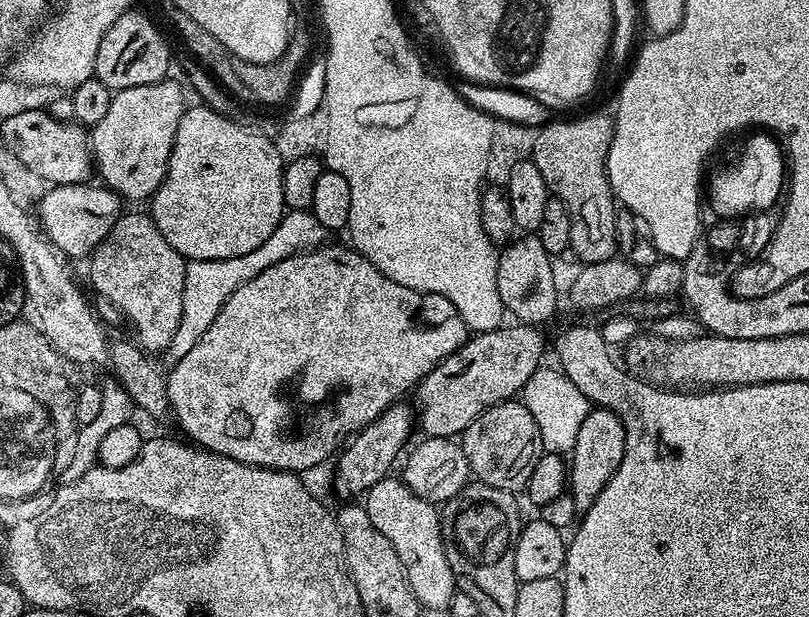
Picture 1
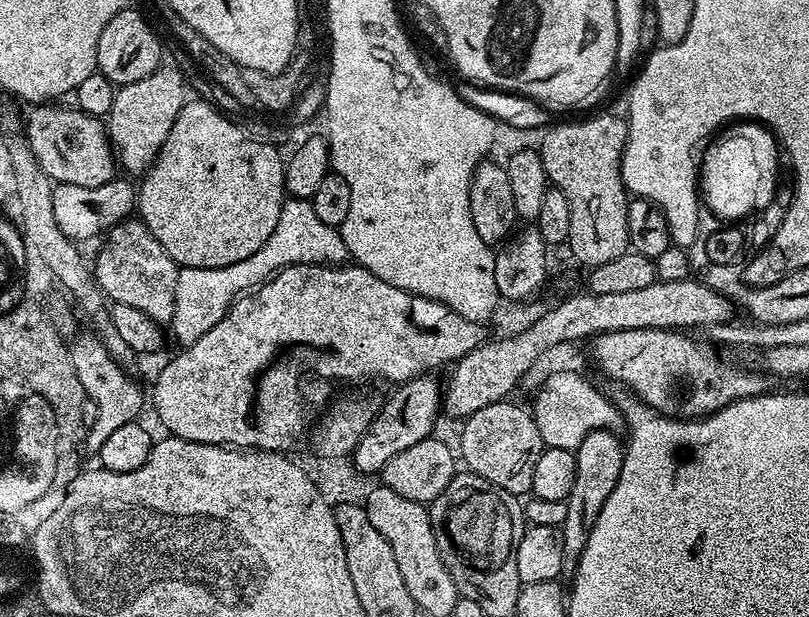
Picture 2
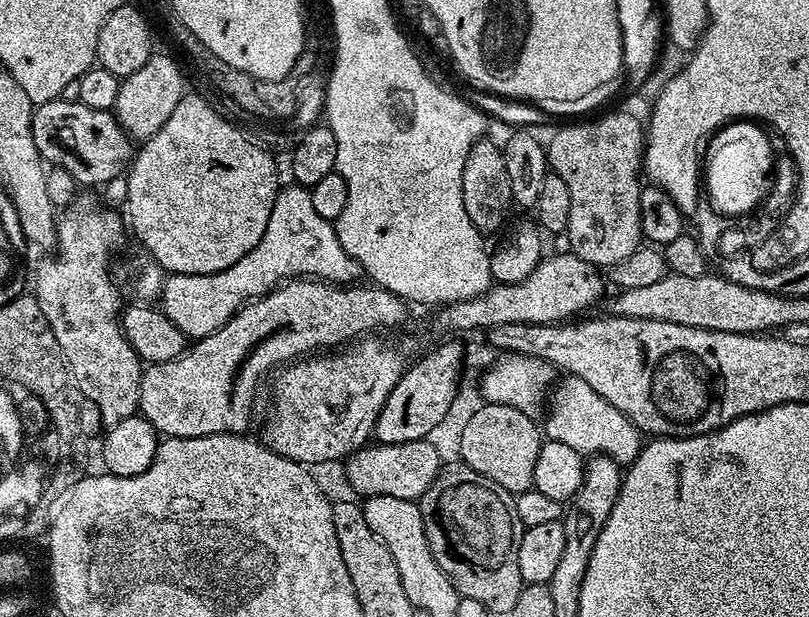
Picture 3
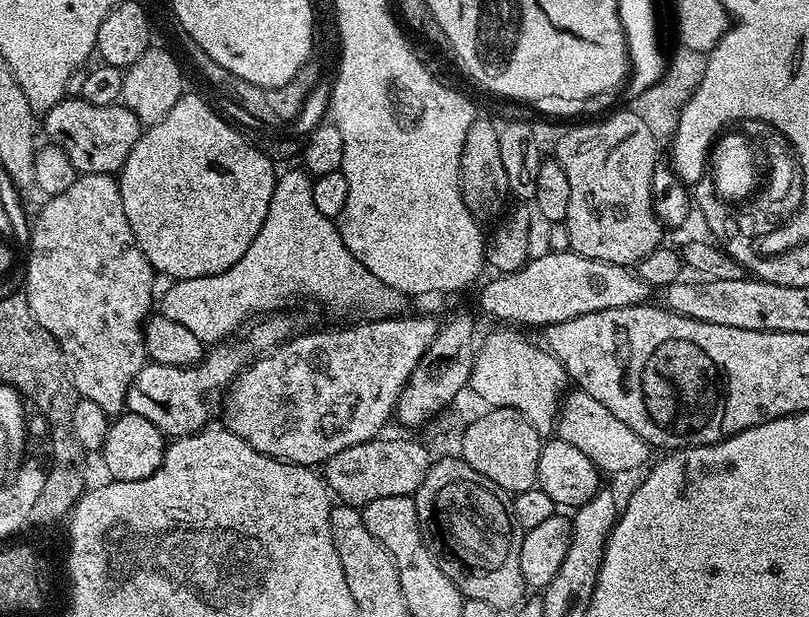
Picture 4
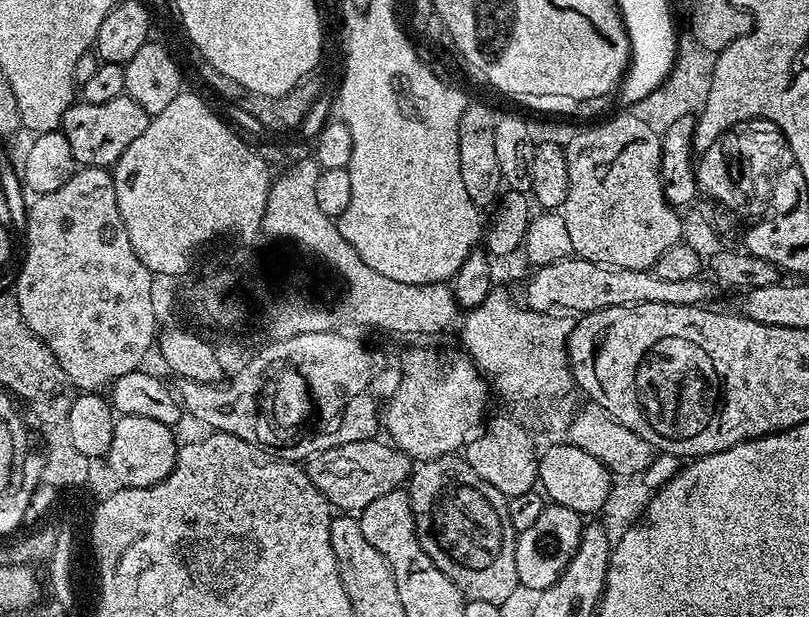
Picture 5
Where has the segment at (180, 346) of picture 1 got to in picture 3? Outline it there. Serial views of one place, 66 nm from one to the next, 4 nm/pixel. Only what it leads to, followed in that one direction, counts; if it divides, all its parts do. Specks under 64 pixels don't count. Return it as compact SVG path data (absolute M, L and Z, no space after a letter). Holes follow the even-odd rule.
M295 182L289 185L276 193L270 222L266 222L266 234L262 234L258 246L254 246L246 258L238 258L234 266L218 274L178 274L165 279L158 304L184 336L197 341L217 332L245 304L268 295L273 288L290 280L315 278L351 286L361 279L358 262L354 262L354 258L342 250L342 242L338 242L336 224L314 211L309 189Z

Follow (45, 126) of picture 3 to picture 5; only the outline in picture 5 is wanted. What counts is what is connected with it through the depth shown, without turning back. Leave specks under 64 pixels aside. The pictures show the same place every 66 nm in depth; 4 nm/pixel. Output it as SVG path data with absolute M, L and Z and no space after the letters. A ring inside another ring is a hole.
M127 94L118 98L110 98L110 102L98 102L97 104L85 104L74 102L64 111L64 123L62 131L66 142L70 142L70 150L74 154L77 165L85 168L111 169L122 158L126 146L146 130L149 115L134 98Z

